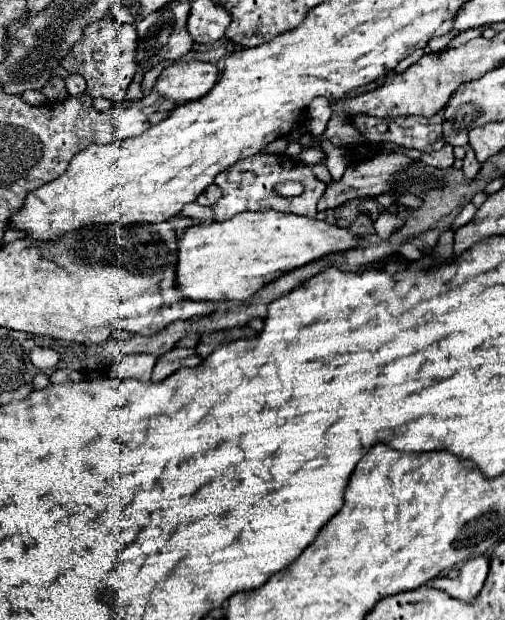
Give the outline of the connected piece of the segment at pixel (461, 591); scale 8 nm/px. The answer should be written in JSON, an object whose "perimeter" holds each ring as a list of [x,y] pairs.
{"perimeter":[[[484,556],[472,558],[462,564],[456,580],[440,580],[440,584],[436,588],[442,588],[450,596],[460,598],[464,602],[472,602],[474,596],[482,590],[486,574],[488,574],[488,558],[484,558]]]}

